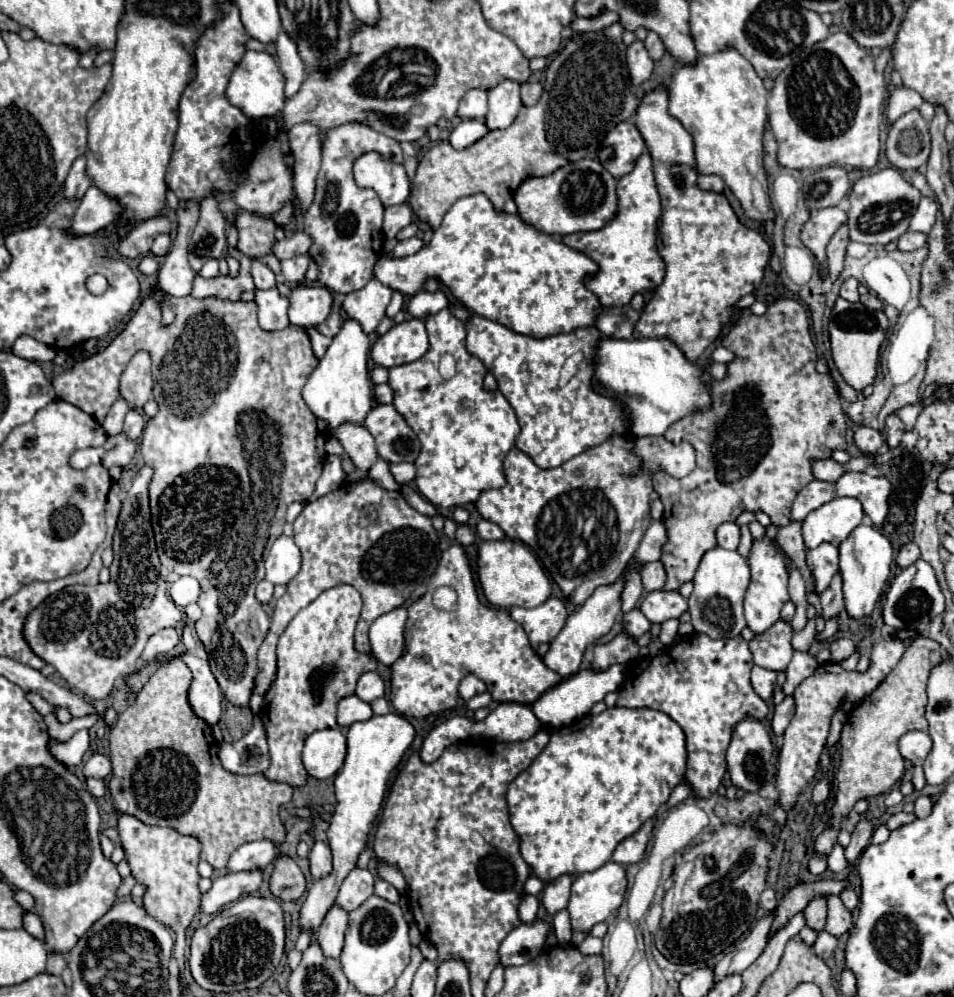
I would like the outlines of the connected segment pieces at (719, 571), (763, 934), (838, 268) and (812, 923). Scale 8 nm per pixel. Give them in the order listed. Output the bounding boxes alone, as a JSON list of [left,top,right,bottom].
[[688,547,750,637],[714,909,776,981],[826,225,848,281],[804,895,826,931]]

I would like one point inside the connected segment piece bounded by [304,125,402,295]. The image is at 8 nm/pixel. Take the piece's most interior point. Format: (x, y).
(345, 222)

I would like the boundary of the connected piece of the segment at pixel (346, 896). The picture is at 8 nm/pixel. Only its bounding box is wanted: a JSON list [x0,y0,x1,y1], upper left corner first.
[336,867,374,911]

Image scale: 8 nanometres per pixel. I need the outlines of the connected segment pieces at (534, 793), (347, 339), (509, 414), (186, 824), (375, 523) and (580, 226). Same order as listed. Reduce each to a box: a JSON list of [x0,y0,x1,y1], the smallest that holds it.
[[508,707,686,883],[304,319,372,435],[388,309,520,507],[110,657,292,869],[256,479,438,693],[514,159,618,235]]

